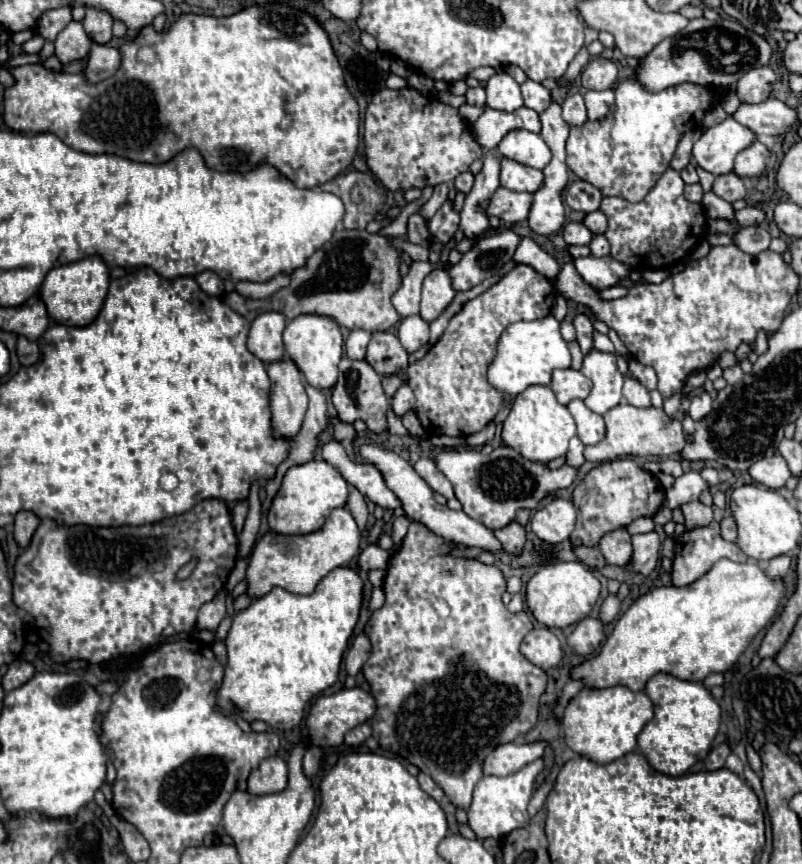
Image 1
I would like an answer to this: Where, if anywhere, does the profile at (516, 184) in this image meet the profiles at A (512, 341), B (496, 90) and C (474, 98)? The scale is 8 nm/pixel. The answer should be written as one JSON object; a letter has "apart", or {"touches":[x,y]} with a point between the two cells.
{"A":"apart","B":"apart","C":"apart"}

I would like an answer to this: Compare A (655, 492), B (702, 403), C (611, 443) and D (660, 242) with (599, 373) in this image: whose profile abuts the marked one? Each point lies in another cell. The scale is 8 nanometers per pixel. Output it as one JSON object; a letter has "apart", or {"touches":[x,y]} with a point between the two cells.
{"A":"apart","B":"apart","C":{"touches":[613,407]},"D":"apart"}

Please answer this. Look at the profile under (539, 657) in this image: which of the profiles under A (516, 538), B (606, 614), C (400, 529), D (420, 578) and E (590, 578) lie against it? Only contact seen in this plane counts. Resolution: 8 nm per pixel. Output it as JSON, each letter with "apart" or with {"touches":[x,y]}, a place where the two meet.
{"A":"apart","B":"apart","C":"apart","D":{"touches":[526,657]},"E":{"touches":[547,627]}}

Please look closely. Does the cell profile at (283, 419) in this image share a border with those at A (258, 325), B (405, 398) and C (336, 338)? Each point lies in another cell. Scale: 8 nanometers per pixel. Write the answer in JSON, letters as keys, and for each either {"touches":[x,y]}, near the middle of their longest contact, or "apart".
{"A":{"touches":[276,360]},"B":"apart","C":{"touches":[297,367]}}

